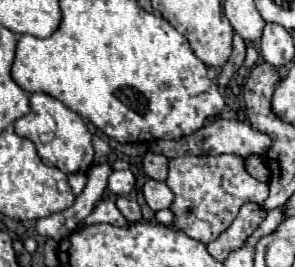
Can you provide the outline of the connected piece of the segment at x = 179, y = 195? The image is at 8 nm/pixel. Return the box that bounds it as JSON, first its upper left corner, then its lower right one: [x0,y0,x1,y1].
[166,155,268,243]

